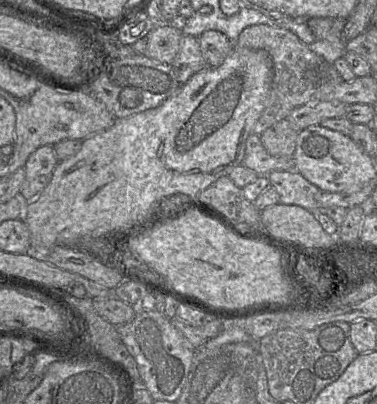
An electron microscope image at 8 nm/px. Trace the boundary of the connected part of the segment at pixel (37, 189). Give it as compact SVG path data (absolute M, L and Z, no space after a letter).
M53 145L39 147L29 156L24 165L25 179L19 193L26 200L37 199L52 179L57 164L58 159Z

